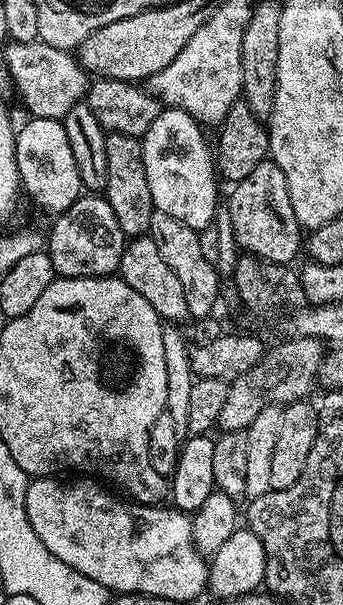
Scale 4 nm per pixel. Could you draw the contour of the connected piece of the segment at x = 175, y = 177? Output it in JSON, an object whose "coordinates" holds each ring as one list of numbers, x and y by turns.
{"coordinates":[[164,107,141,138,145,178,149,178,149,194,153,194,155,210,169,214,177,218,177,222,185,222,185,226,196,230,215,223,215,208,221,204,217,162,212,145,211,148,207,145,202,131,199,121,184,108]]}

